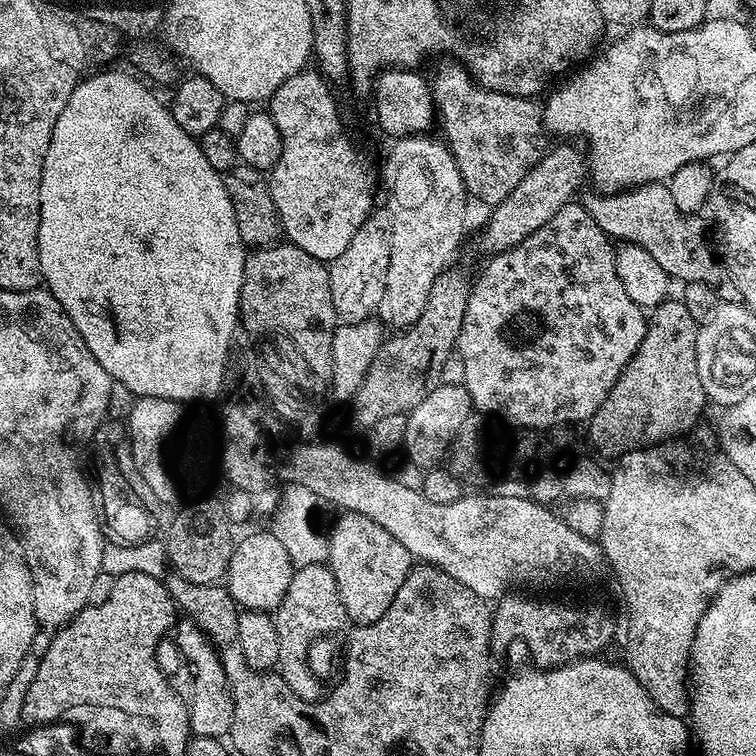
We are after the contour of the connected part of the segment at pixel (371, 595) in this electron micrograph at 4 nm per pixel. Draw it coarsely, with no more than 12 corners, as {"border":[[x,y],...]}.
{"border":[[347,511],[326,563],[356,626],[390,610],[414,559],[389,531]]}

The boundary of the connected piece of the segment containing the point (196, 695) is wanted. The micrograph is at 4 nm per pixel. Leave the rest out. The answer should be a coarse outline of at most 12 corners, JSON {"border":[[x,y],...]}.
{"border":[[175,625],[176,644],[196,675],[192,735],[227,737],[232,687],[208,635]]}

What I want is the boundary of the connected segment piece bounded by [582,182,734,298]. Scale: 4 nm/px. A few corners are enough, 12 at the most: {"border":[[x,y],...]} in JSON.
{"border":[[667,183],[583,197],[613,241],[673,281],[733,295],[709,221]]}

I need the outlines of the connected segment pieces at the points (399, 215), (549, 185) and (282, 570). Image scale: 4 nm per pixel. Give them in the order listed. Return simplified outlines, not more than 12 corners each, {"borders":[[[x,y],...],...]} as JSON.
{"borders":[[[445,141],[384,160],[391,246],[377,313],[426,309],[464,240],[470,197]],[[560,145],[518,182],[480,236],[482,251],[518,246],[586,180],[583,156]],[[270,530],[235,541],[226,577],[241,609],[272,612],[294,565]]]}

